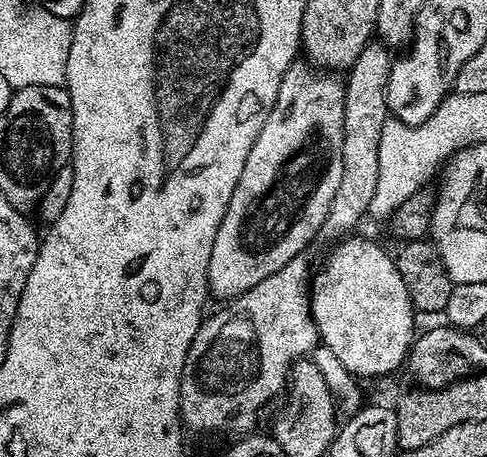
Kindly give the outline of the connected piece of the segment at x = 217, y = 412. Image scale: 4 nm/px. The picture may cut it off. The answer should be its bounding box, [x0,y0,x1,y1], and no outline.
[181,255,318,434]

